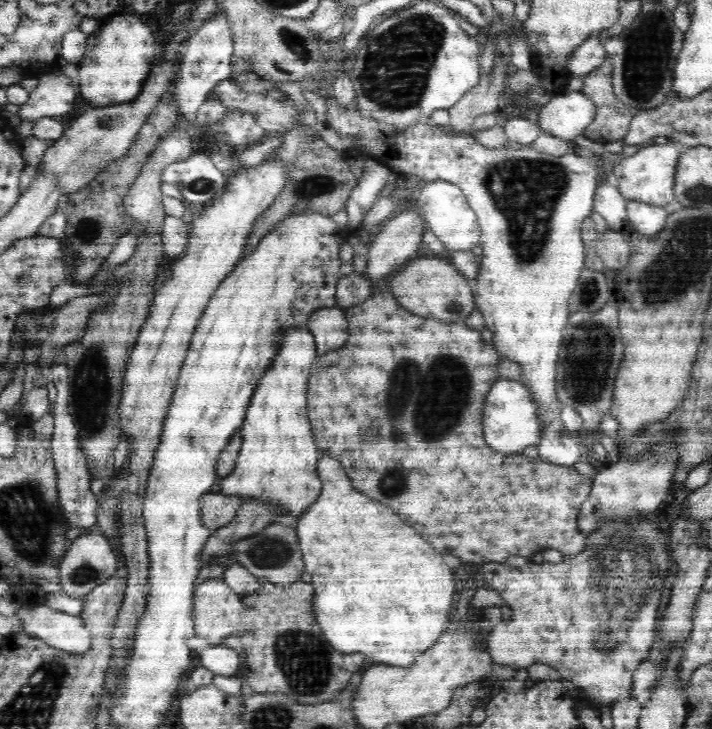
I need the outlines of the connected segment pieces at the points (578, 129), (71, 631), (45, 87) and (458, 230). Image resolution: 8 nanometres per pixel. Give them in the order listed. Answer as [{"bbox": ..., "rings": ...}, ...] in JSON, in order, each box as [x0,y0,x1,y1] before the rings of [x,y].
[{"bbox":[535,91,596,143],"rings":[[[567,91],[538,107],[535,121],[541,132],[572,143],[583,135],[594,116],[596,103],[584,91]]]},{"bbox":[15,604,91,655],"rings":[[[38,604],[32,608],[22,606],[16,609],[15,615],[22,619],[24,632],[40,638],[46,646],[54,647],[58,654],[64,652],[80,655],[84,654],[91,646],[91,634],[81,616],[59,612],[45,604]]]},{"bbox":[20,66,76,122],"rings":[[[58,66],[50,74],[42,74],[38,81],[28,100],[20,105],[20,122],[62,116],[72,110],[76,100],[74,80],[61,72]]]},{"bbox":[416,180,481,252],"rings":[[[443,180],[427,181],[418,188],[416,199],[427,226],[442,242],[444,248],[448,248],[450,252],[468,251],[478,244],[481,230],[477,216],[459,186]]]}]

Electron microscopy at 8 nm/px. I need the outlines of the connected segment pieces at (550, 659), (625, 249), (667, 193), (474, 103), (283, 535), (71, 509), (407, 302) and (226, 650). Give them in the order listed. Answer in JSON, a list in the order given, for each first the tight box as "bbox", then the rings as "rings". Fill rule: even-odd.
[{"bbox":[481,517,673,704],"rings":[[[644,517],[629,519],[616,523],[607,523],[600,525],[593,533],[589,533],[587,537],[586,550],[576,555],[565,556],[562,562],[558,564],[550,564],[549,562],[536,564],[529,559],[526,561],[526,566],[522,568],[509,568],[505,563],[484,563],[481,572],[484,574],[484,579],[491,582],[492,587],[512,609],[512,620],[505,623],[499,623],[494,629],[490,630],[488,638],[486,638],[485,646],[488,646],[488,652],[491,659],[500,666],[511,666],[516,671],[521,668],[528,668],[532,664],[547,664],[558,670],[561,678],[566,683],[573,683],[578,688],[584,690],[583,700],[594,700],[600,704],[612,704],[618,701],[624,701],[630,696],[630,688],[632,688],[632,674],[638,668],[638,665],[648,656],[654,656],[655,649],[658,645],[658,627],[660,621],[656,619],[660,596],[662,596],[662,584],[664,579],[670,576],[668,570],[673,565],[672,556],[669,552],[669,546],[665,544],[663,531],[660,531],[658,525],[646,522]]]},{"bbox":[596,227,630,270],"rings":[[[608,227],[605,233],[598,233],[596,253],[602,259],[606,269],[619,270],[626,266],[630,258],[630,245],[622,232]]]},{"bbox":[611,142,683,207],"rings":[[[674,142],[667,144],[644,145],[632,156],[613,165],[611,177],[618,190],[627,200],[637,200],[652,206],[664,207],[675,200],[674,185],[676,165],[683,148]]]},{"bbox":[447,50,512,135],"rings":[[[496,50],[492,72],[488,72],[486,78],[482,78],[480,83],[447,109],[450,115],[447,126],[453,134],[471,135],[475,116],[497,113],[498,98],[504,93],[512,70],[508,67],[509,63],[510,54],[506,59],[502,51]]]},{"bbox":[233,523,299,576],"rings":[[[279,523],[268,524],[262,532],[252,534],[233,545],[238,564],[256,576],[260,570],[282,566],[296,550],[299,538],[297,530]]]},{"bbox":[45,361,98,532],"rings":[[[66,361],[52,365],[46,372],[45,379],[52,380],[57,389],[57,397],[52,404],[54,415],[54,432],[51,440],[55,472],[58,476],[57,486],[60,495],[60,507],[69,528],[78,528],[79,532],[92,531],[98,522],[98,495],[90,489],[92,478],[86,466],[85,454],[80,446],[77,426],[69,413],[69,370]]]},{"bbox":[390,256,475,323],"rings":[[[415,256],[390,282],[390,288],[398,305],[424,318],[432,318],[444,323],[464,323],[464,320],[475,310],[472,283],[449,262],[448,258],[436,260],[436,258]]]},{"bbox":[196,644,242,676],"rings":[[[224,644],[208,645],[197,654],[196,664],[224,676],[235,676],[242,669],[240,654]]]}]

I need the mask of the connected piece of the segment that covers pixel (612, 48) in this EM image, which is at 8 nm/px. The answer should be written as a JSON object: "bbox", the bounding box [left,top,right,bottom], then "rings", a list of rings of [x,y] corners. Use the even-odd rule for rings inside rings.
{"bbox":[604,3,685,112],"rings":[[[644,3],[634,25],[604,44],[608,60],[613,65],[614,95],[634,112],[660,106],[672,94],[676,60],[684,46],[684,38],[685,33],[674,25],[669,5]]]}

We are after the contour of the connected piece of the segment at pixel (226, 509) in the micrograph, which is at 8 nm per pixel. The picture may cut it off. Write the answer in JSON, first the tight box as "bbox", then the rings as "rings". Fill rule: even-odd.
{"bbox":[200,494,243,532],"rings":[[[204,494],[200,499],[201,522],[212,532],[218,527],[233,523],[243,501],[222,494]]]}

